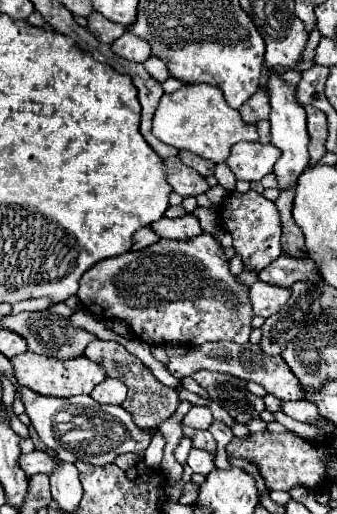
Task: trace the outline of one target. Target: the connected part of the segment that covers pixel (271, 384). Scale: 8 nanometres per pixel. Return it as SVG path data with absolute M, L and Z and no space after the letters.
M227 341L203 343L199 347L191 347L187 351L187 355L183 355L183 357L171 357L165 363L165 367L177 379L189 377L201 369L213 369L213 371L241 377L243 381L255 381L255 383L263 385L271 395L275 395L281 401L305 401L307 399L307 397L303 397L303 387L299 385L299 379L291 373L291 369L287 369L287 363L281 357L267 357L259 349L259 345L253 345L253 343L243 343L243 345L227 343Z

